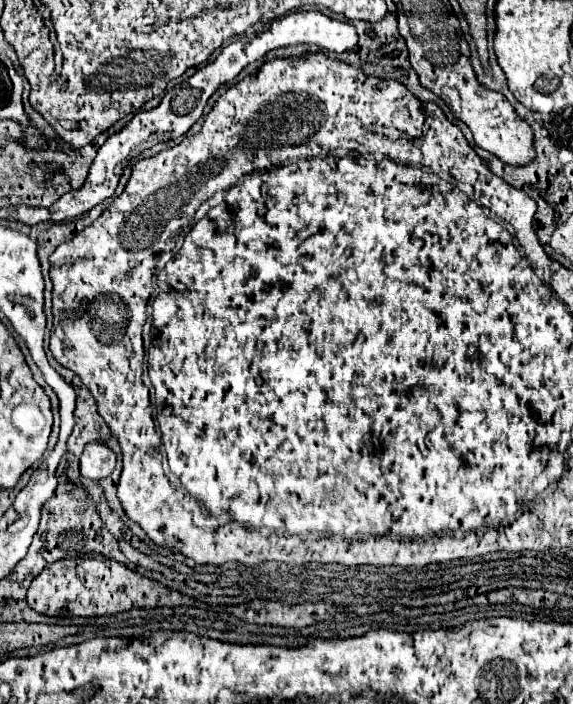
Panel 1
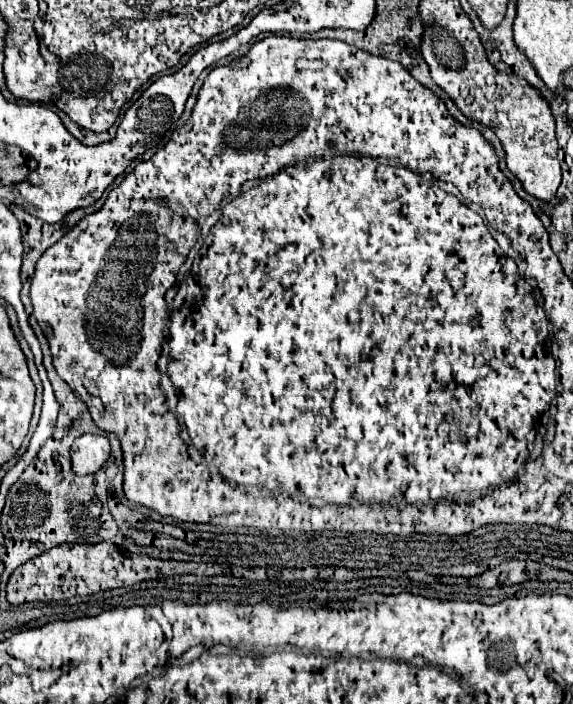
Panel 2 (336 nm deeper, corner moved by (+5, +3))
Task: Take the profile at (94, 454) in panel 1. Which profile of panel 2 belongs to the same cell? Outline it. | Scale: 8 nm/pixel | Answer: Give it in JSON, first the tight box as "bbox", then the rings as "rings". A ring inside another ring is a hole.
{"bbox":[71,435,109,475],"rings":[[[81,435],[71,445],[71,463],[75,475],[93,475],[109,459],[109,439],[105,435]]]}

